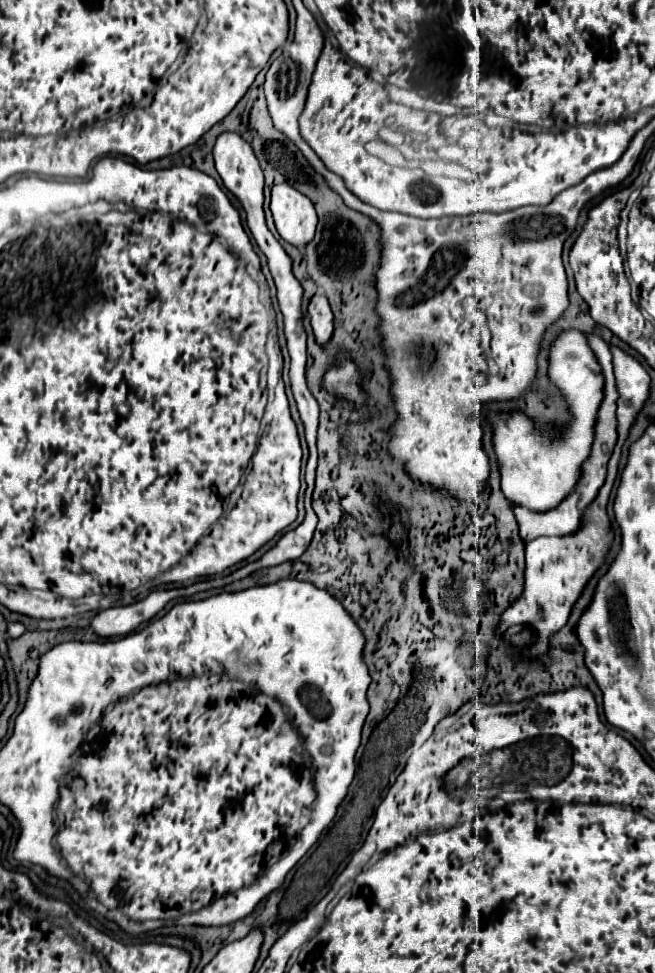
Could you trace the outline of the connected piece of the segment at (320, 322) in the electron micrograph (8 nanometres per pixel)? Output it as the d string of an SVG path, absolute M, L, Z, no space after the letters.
M316 293L308 303L308 315L310 323L316 335L318 343L326 343L332 335L332 311L328 305L328 299L322 293Z

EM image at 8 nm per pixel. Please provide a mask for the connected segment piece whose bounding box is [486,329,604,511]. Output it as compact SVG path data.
M562 329L554 341L550 343L550 351L548 351L548 379L552 381L552 385L562 393L564 401L566 401L566 413L568 419L564 423L544 423L538 419L528 417L522 411L500 411L500 413L488 413L486 421L492 427L492 447L494 447L494 455L500 467L500 487L502 493L508 497L508 501L524 505L532 511L548 511L552 507L556 507L574 487L576 477L580 473L580 465L582 461L588 457L590 453L590 445L592 445L592 427L596 421L596 411L598 405L602 401L602 371L600 365L596 363L590 347L586 345L586 339L580 331L576 329Z

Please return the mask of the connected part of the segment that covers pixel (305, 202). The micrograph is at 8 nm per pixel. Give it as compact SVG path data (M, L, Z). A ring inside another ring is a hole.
M288 183L272 187L270 211L280 237L296 247L304 247L314 237L318 223L312 201Z

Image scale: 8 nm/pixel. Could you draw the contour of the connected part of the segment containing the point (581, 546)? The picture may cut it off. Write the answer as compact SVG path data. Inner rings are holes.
M608 467L608 475L604 485L600 487L596 499L592 505L588 505L580 517L580 529L568 537L536 537L532 541L526 541L526 585L524 593L518 601L514 601L504 613L500 623L500 633L504 633L510 625L530 625L538 629L538 635L542 637L536 645L532 645L532 655L540 655L546 651L548 635L562 629L568 621L570 609L578 595L582 593L582 587L592 577L592 573L602 565L606 549L612 541L610 531L610 519L606 515L606 505L610 497L610 489L614 485L616 467Z

